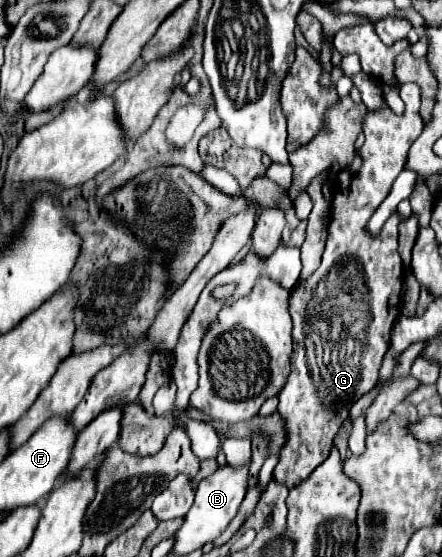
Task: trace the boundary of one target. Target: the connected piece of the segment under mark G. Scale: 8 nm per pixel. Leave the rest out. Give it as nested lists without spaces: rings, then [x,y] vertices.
[[[403,84],[401,100],[405,102],[405,112],[401,116],[393,114],[387,106],[379,110],[369,110],[363,118],[365,144],[355,154],[355,164],[351,166],[349,182],[337,182],[335,194],[329,208],[329,226],[325,250],[319,268],[305,280],[301,280],[289,292],[289,314],[293,318],[293,354],[291,354],[291,374],[283,392],[279,392],[279,414],[285,418],[287,444],[279,452],[279,464],[273,472],[273,480],[293,488],[301,484],[319,464],[323,464],[331,452],[333,438],[341,430],[343,422],[349,418],[349,408],[355,400],[367,394],[375,382],[381,368],[381,360],[389,348],[391,328],[399,316],[401,288],[403,288],[403,264],[397,252],[397,226],[401,222],[399,214],[383,224],[379,234],[371,234],[365,226],[377,206],[389,196],[391,184],[407,164],[407,152],[413,140],[423,130],[423,120],[419,116],[419,86]]]

